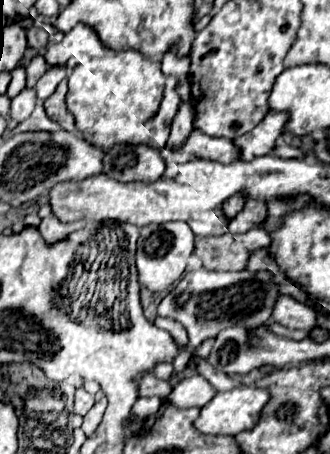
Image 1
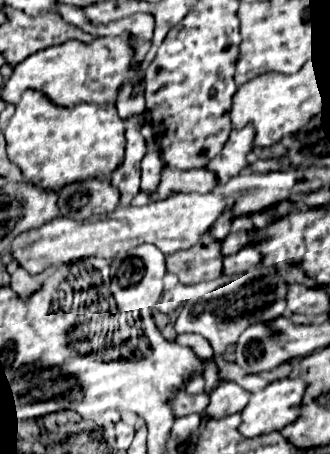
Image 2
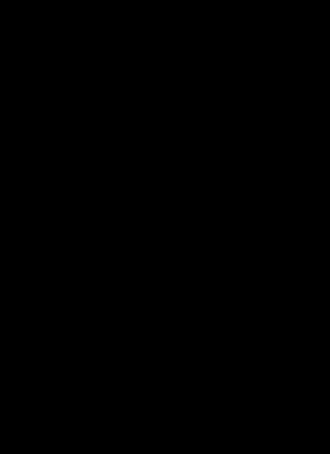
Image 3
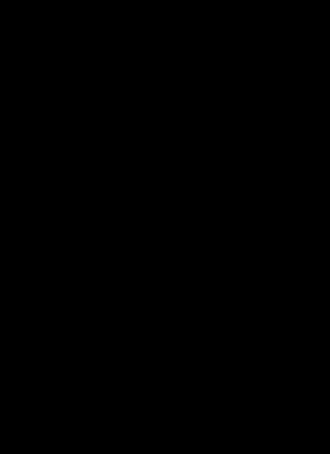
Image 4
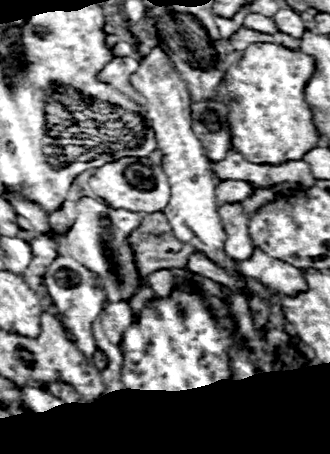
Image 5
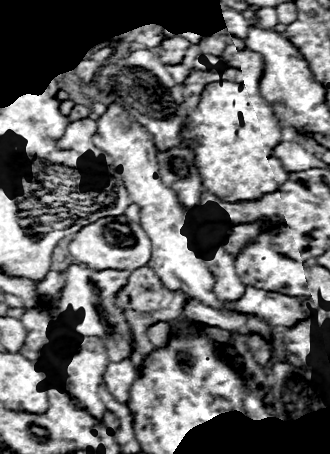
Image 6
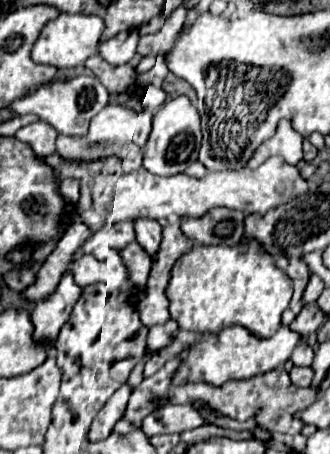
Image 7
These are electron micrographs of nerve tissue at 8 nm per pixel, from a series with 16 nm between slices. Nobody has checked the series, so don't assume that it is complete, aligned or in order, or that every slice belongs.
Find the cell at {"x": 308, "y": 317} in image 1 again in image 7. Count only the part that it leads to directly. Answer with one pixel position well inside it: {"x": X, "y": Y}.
{"x": 40, "y": 137}

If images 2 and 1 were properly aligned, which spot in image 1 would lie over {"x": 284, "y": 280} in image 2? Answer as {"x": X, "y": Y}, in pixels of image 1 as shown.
{"x": 275, "y": 289}

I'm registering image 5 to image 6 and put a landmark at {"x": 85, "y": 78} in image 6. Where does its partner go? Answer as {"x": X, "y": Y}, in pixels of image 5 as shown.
{"x": 133, "y": 16}

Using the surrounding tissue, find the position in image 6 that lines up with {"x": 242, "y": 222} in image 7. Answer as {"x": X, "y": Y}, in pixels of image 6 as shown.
{"x": 166, "y": 152}

